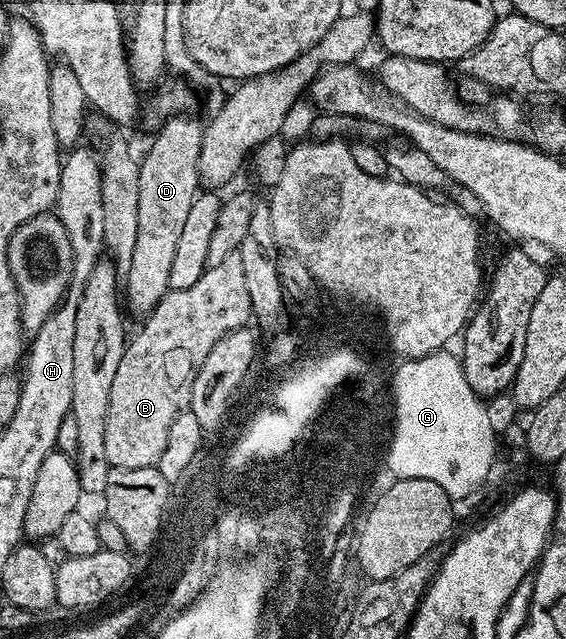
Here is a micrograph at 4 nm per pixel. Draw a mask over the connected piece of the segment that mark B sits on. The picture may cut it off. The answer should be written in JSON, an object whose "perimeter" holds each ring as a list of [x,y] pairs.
{"perimeter":[[[238,254],[227,256],[227,260],[222,260],[220,264],[215,264],[205,269],[203,276],[199,276],[199,280],[195,280],[195,284],[191,284],[191,288],[179,288],[178,290],[168,290],[161,297],[159,304],[144,319],[145,322],[141,326],[141,331],[137,335],[130,337],[125,344],[123,352],[123,360],[119,360],[119,369],[115,371],[115,381],[111,383],[111,404],[107,404],[107,433],[106,447],[107,460],[110,467],[118,466],[119,468],[147,468],[148,466],[157,466],[160,457],[163,456],[163,450],[167,447],[168,432],[171,431],[171,424],[175,423],[176,417],[188,407],[189,391],[191,389],[190,379],[185,378],[185,362],[193,362],[199,364],[207,356],[207,352],[211,352],[211,348],[215,348],[215,344],[219,344],[219,340],[223,340],[223,336],[227,336],[233,330],[242,329],[246,325],[245,321],[250,321],[253,309],[251,308],[251,296],[247,292],[247,280],[243,277],[243,260]]]}

